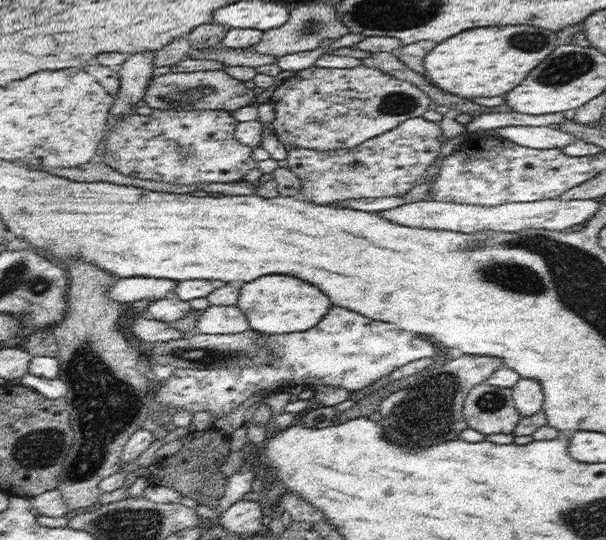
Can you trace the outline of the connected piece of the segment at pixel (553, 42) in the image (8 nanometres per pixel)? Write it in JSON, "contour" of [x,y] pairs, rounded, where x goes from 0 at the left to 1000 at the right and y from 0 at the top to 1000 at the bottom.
{"contour":[[[883,48],[781,52],[744,67],[703,100],[701,135],[726,165],[769,183],[837,174],[840,167],[856,159],[870,144],[870,137],[906,96],[916,93],[919,81],[919,70],[909,56],[893,56]]]}

